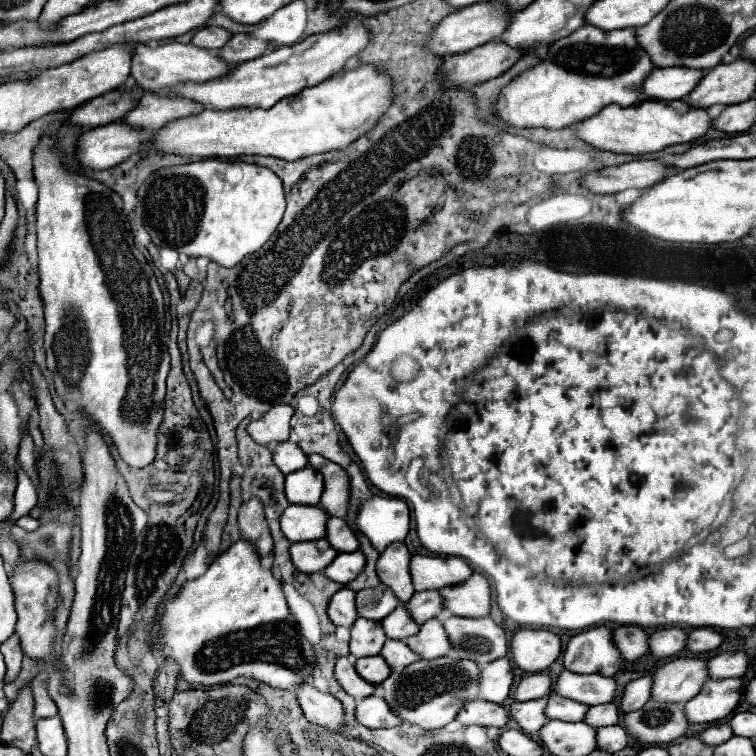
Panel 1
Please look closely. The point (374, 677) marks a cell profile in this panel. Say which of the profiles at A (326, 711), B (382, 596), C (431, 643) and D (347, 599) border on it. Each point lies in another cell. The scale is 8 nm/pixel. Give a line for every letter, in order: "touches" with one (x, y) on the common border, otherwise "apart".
A: apart
B: apart
C: apart
D: apart

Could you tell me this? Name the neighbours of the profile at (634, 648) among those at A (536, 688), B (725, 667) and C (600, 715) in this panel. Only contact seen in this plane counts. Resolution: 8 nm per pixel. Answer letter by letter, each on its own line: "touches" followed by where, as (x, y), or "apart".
A: apart
B: apart
C: apart

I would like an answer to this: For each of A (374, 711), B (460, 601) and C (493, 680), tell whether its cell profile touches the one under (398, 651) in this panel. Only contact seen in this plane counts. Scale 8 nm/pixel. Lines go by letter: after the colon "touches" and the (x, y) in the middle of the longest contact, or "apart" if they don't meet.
A: apart
B: apart
C: apart

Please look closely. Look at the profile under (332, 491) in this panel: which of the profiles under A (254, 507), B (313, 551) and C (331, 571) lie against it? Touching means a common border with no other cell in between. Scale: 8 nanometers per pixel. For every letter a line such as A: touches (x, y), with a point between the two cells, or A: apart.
A: apart
B: apart
C: apart

